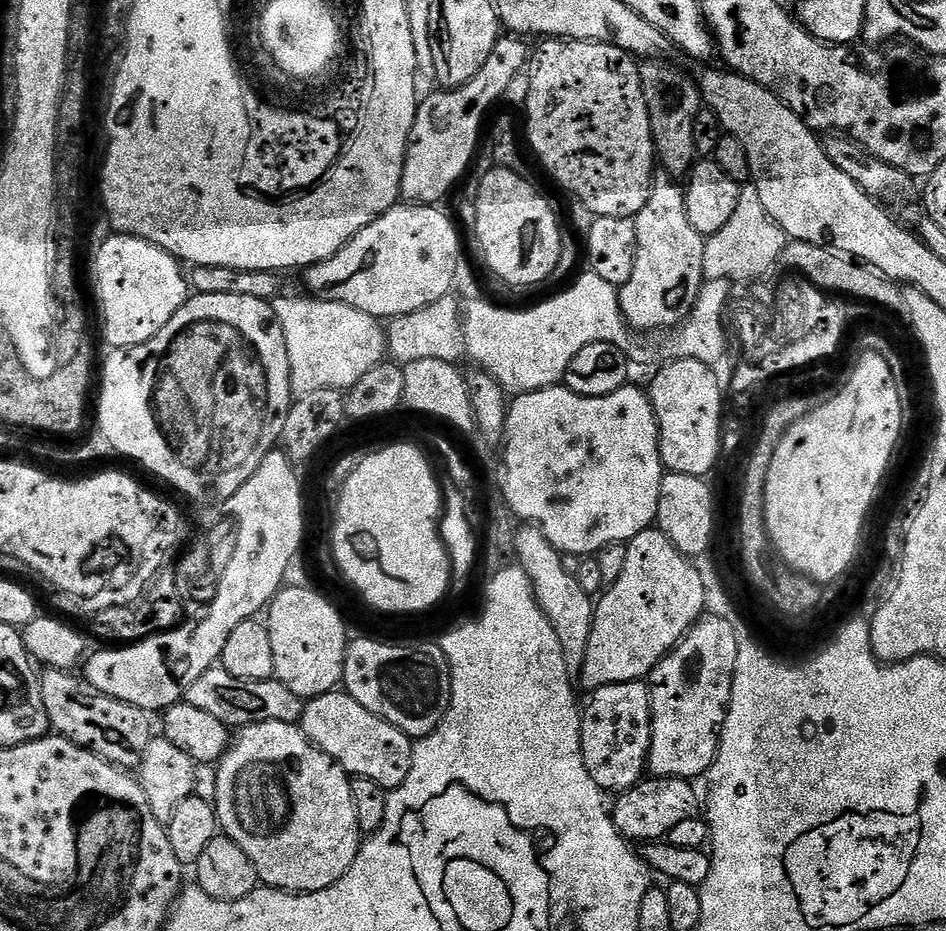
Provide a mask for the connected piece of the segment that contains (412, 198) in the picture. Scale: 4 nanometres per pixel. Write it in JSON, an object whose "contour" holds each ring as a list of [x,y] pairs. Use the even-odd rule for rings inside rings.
{"contour":[[[505,35],[496,41],[486,66],[478,70],[473,80],[461,88],[435,90],[417,103],[400,183],[400,195],[407,203],[439,205],[439,200],[446,199],[452,187],[467,174],[480,140],[480,123],[484,115],[491,110],[495,100],[507,94],[516,75],[520,71],[523,73],[529,63],[530,48],[524,44],[527,43],[515,35]]]}

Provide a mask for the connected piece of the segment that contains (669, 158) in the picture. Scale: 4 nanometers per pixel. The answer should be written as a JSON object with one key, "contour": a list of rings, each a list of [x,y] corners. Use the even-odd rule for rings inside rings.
{"contour":[[[652,58],[640,64],[640,81],[650,110],[652,137],[656,143],[656,159],[665,173],[684,178],[691,173],[698,160],[694,144],[694,122],[702,110],[700,85],[676,64],[664,58]]]}

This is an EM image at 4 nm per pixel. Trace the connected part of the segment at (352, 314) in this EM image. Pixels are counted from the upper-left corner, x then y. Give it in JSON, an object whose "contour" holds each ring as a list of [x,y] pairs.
{"contour":[[[281,294],[271,301],[274,314],[278,318],[278,322],[282,326],[282,334],[286,338],[286,354],[290,354],[290,386],[292,387],[293,397],[311,394],[316,390],[350,390],[358,382],[362,382],[362,378],[366,378],[366,374],[370,370],[374,370],[386,360],[386,328],[381,321],[370,314],[362,314],[362,310],[354,310],[354,306],[346,306],[342,302],[334,302],[333,300],[317,300],[315,298],[307,298],[305,295],[288,296],[289,294]]]}

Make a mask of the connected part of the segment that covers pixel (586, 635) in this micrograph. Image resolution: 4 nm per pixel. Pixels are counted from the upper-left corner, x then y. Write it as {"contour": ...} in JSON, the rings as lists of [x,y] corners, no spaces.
{"contour":[[[524,526],[517,531],[515,559],[530,578],[538,606],[546,614],[550,626],[554,626],[554,634],[558,634],[568,672],[574,678],[579,677],[586,662],[586,646],[590,646],[590,630],[596,613],[593,597],[582,590],[576,575],[564,565],[565,557],[535,526]]]}

